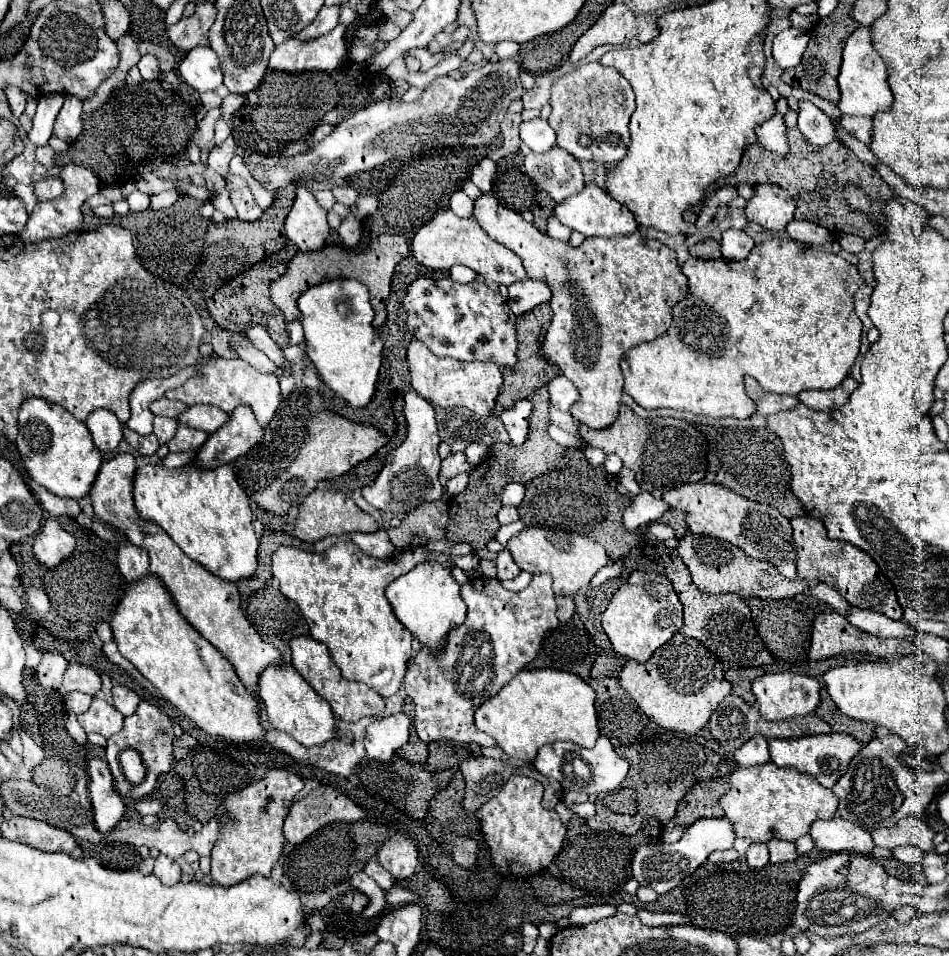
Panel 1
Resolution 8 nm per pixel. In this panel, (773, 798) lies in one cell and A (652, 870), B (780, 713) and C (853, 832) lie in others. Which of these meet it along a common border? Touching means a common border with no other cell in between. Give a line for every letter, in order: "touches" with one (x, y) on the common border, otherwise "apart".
A: touches (731, 824)
B: apart
C: touches (819, 819)

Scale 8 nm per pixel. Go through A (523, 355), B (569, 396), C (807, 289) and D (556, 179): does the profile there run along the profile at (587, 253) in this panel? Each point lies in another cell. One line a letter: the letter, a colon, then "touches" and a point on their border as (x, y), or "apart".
A: touches (543, 341)
B: touches (575, 386)
C: touches (624, 355)
D: apart

